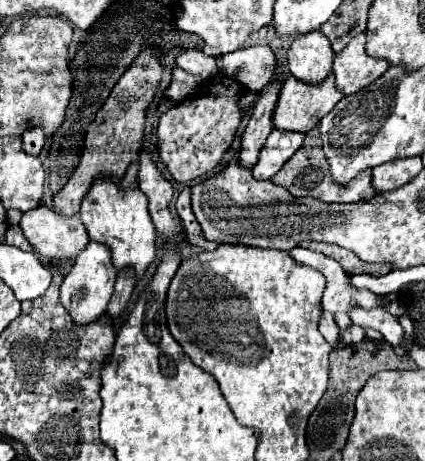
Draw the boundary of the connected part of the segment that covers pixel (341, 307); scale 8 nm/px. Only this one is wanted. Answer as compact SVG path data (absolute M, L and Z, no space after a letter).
M295 247L291 251L293 259L321 271L327 279L327 287L323 293L323 309L329 313L335 311L347 311L351 305L361 305L365 309L383 305L383 299L375 293L369 293L365 289L353 289L349 285L349 275L341 269L341 265L321 253L303 249L303 247Z

